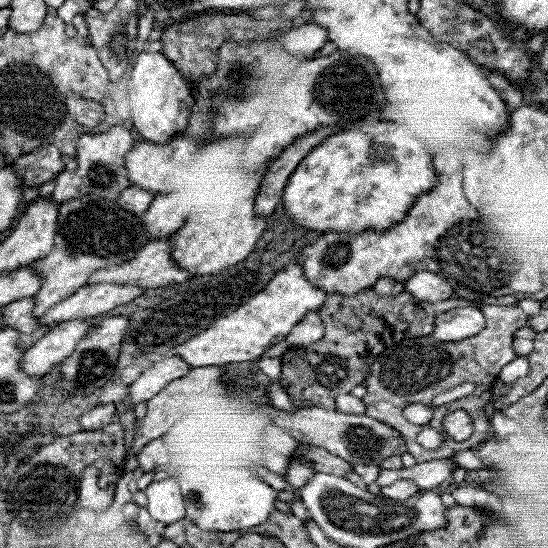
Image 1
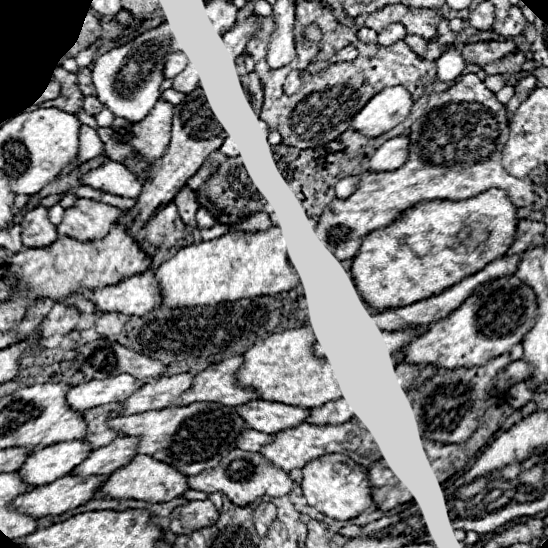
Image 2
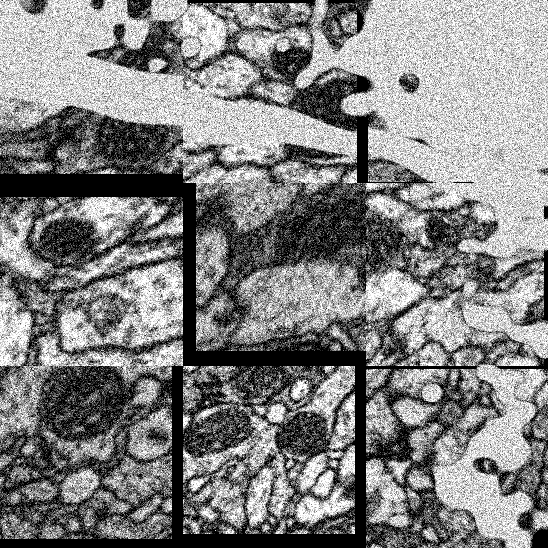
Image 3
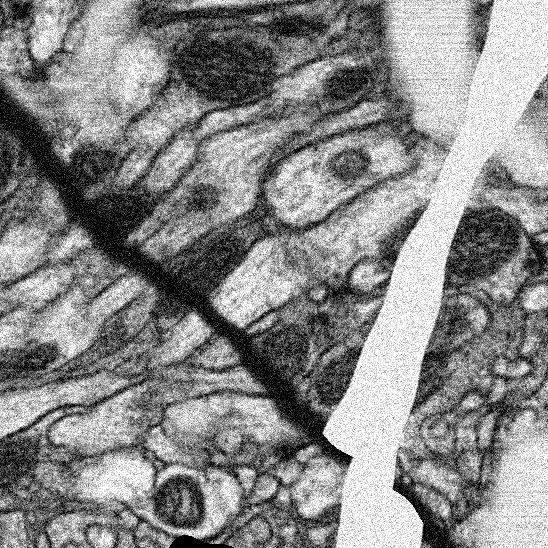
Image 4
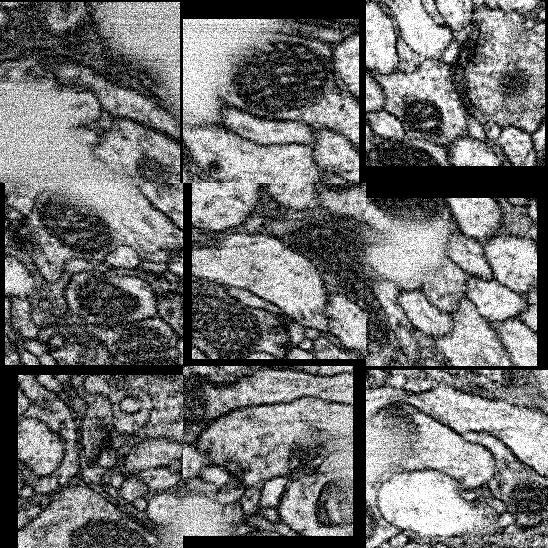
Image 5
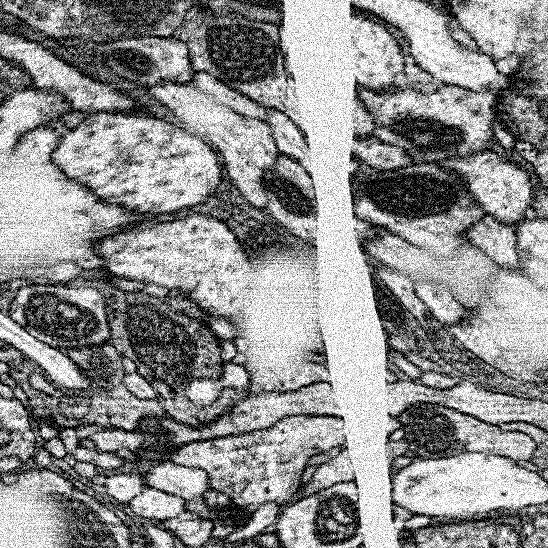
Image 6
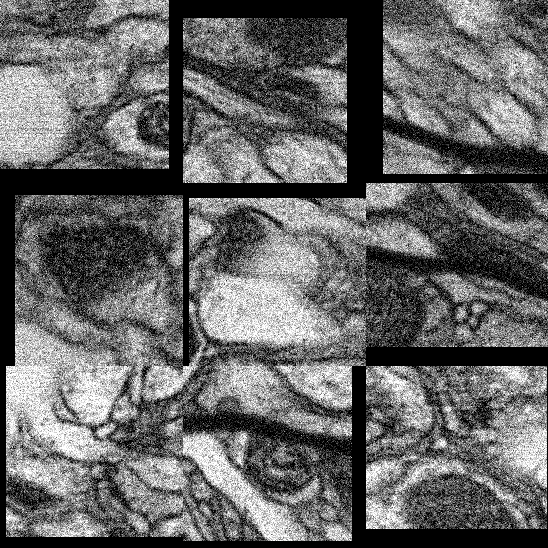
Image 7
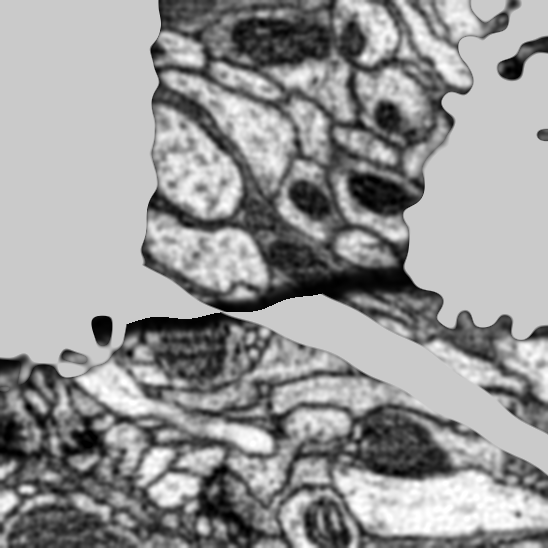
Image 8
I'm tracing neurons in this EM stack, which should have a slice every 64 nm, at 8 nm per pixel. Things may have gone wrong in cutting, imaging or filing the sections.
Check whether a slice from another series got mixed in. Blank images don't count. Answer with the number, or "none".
none

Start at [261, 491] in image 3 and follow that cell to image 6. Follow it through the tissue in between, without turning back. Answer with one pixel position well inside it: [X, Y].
[134, 442]

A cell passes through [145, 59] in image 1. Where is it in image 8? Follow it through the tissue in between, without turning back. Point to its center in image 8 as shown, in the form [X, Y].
[366, 31]

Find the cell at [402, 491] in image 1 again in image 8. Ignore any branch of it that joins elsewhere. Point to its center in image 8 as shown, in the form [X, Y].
[171, 491]

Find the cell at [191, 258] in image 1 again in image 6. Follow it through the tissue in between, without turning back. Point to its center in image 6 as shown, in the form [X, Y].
[244, 145]

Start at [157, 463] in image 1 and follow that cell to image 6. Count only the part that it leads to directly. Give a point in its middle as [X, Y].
[340, 470]

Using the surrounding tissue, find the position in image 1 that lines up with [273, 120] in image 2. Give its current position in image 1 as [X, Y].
[377, 404]

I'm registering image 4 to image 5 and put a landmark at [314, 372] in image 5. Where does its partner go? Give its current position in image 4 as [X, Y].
[227, 364]

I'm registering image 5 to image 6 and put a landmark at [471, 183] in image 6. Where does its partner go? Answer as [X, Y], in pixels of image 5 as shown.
[446, 160]

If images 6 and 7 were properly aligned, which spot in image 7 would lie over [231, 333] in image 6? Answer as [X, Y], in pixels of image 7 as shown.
[465, 297]

